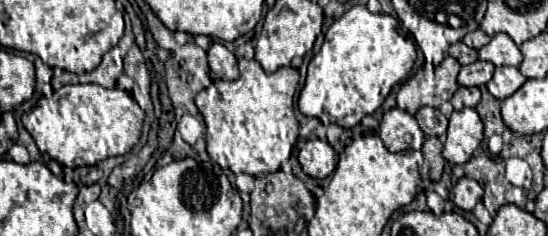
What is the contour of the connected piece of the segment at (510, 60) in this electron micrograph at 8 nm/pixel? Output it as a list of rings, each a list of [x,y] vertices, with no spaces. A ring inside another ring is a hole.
[[[506,33],[494,35],[492,41],[488,45],[484,45],[482,51],[478,51],[478,57],[482,61],[494,63],[496,67],[502,67],[502,65],[518,67],[522,63],[522,53],[520,53],[518,45]]]

